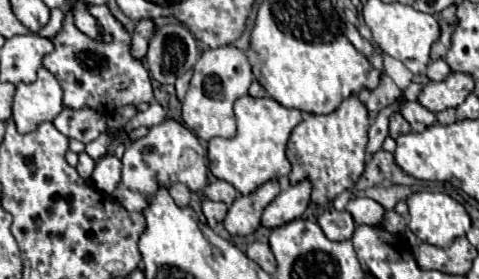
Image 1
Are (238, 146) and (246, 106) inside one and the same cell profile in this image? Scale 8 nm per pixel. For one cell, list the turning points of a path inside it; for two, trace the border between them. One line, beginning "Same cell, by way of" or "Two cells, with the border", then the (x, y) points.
Same cell, by way of (243, 116)

